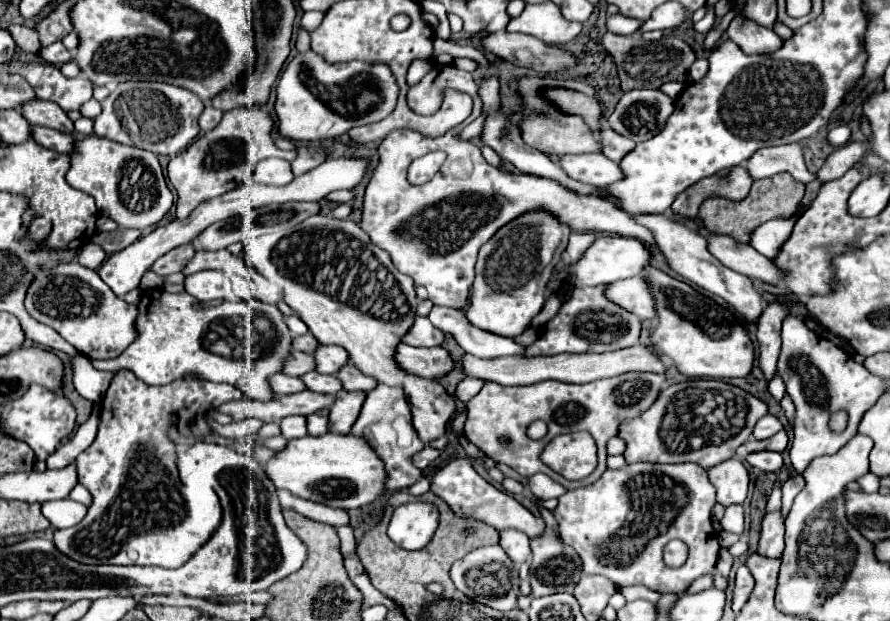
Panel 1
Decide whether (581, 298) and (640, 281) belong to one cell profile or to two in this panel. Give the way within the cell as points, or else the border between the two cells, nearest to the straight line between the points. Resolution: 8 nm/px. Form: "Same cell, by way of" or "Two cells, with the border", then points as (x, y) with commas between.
Two cells, with the border (607, 285), (605, 290), (606, 297), (609, 297), (610, 301), (613, 301), (616, 305), (621, 305), (624, 309), (631, 311), (644, 322)

